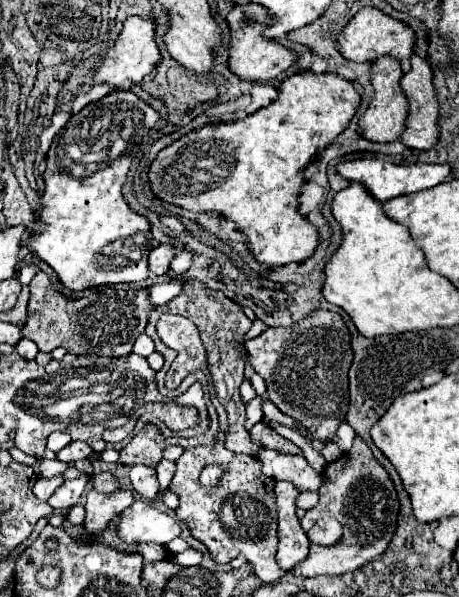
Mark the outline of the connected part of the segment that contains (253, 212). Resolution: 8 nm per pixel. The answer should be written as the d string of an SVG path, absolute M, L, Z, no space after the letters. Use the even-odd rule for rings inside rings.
M297 72L279 86L277 100L245 120L207 124L163 148L149 168L153 192L187 210L219 212L235 220L261 264L303 262L321 242L319 230L299 212L303 172L349 126L359 104L361 94L351 80L337 74ZM167 176L169 190L155 188L167 186L155 184Z

